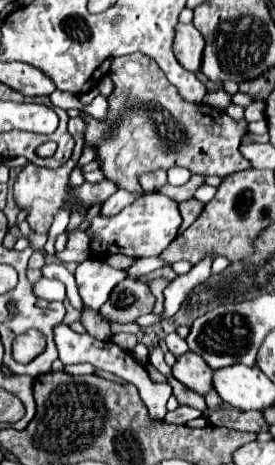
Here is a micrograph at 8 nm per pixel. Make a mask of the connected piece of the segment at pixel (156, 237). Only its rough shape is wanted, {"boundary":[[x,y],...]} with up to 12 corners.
{"boundary":[[152,192],[94,216],[100,258],[158,256],[178,236],[178,202]]}

